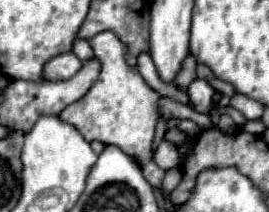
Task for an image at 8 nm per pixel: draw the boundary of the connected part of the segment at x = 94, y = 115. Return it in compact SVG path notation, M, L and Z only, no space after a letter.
M112 31L98 33L90 39L90 45L94 49L94 57L102 63L102 73L98 83L76 103L68 105L60 117L68 123L72 123L86 141L102 141L106 145L116 145L124 153L138 157L146 181L152 183L152 187L162 187L162 175L164 171L152 161L152 139L154 129L158 121L158 93L146 85L146 81L138 75L138 69L130 69L124 59L124 45Z

